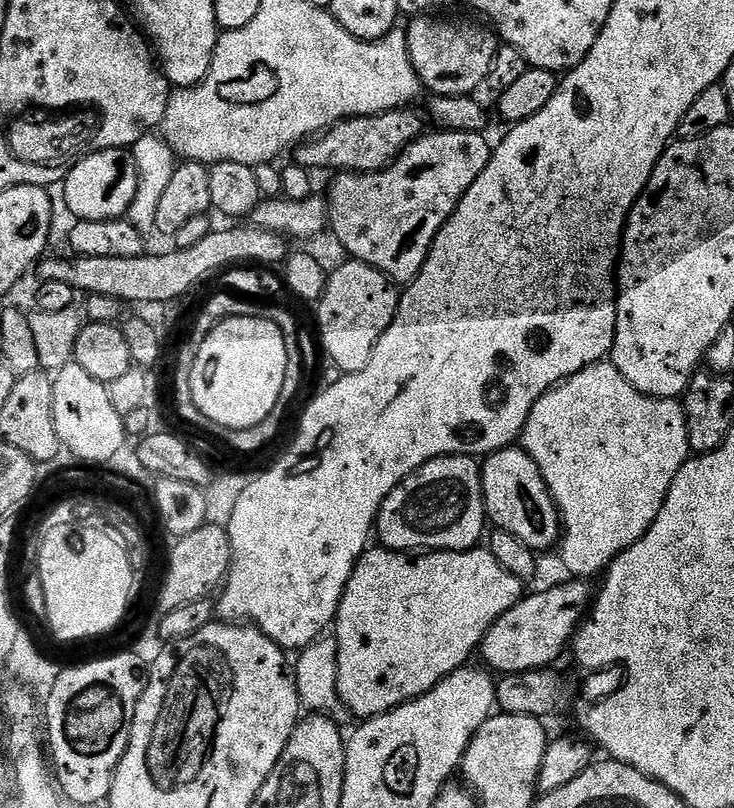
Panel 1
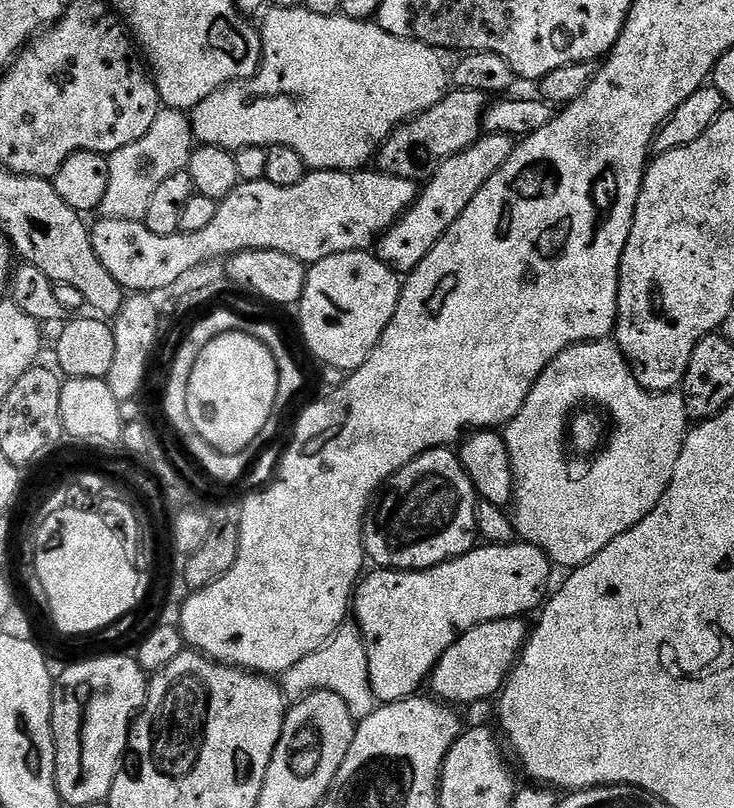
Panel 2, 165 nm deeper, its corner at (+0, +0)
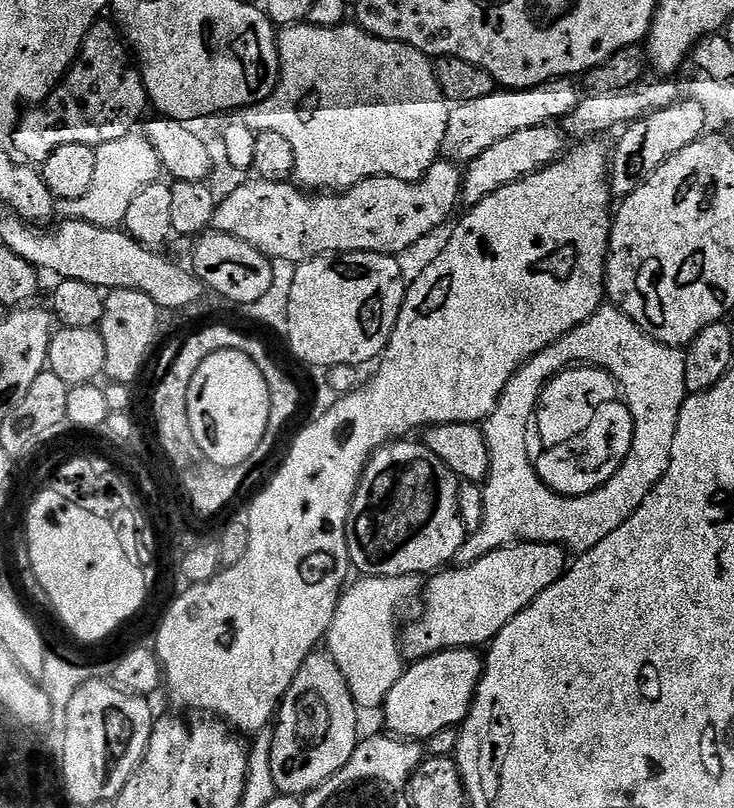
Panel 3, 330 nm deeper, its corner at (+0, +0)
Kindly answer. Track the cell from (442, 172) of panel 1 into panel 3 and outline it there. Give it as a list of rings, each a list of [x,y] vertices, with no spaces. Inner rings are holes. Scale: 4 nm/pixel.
[[[539,124],[530,130],[517,130],[514,134],[502,138],[495,146],[490,146],[478,154],[462,172],[462,204],[465,209],[473,208],[487,196],[491,196],[500,188],[518,182],[523,176],[553,164],[566,151],[566,137],[559,127]]]

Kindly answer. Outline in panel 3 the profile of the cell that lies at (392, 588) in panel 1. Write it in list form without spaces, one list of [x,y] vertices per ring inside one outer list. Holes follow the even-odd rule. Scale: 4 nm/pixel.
[[[521,542],[495,548],[473,564],[437,571],[423,589],[424,609],[420,617],[405,628],[403,625],[403,655],[415,662],[448,648],[479,649],[491,644],[510,618],[526,610],[542,590],[558,582],[569,564],[569,557],[561,545]]]

